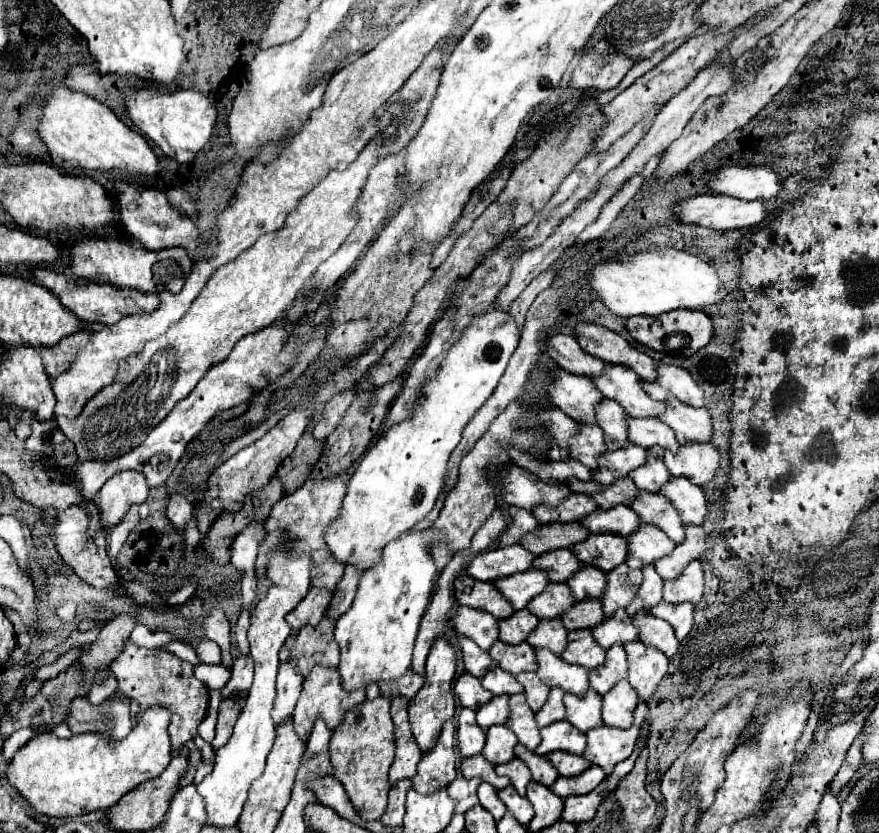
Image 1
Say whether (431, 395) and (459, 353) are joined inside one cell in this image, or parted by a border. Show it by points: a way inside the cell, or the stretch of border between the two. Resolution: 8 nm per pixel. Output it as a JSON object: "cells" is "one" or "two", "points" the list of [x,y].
{"cells":"one","points":[[433,396]]}

